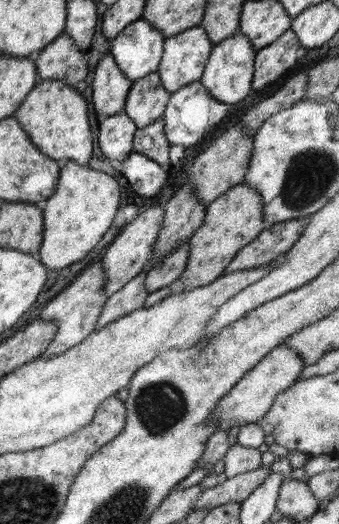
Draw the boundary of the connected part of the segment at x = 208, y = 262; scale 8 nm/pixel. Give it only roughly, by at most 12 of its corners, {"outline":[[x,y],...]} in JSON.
{"outline":[[246,183],[205,207],[179,276],[184,290],[224,274],[264,229]]}

